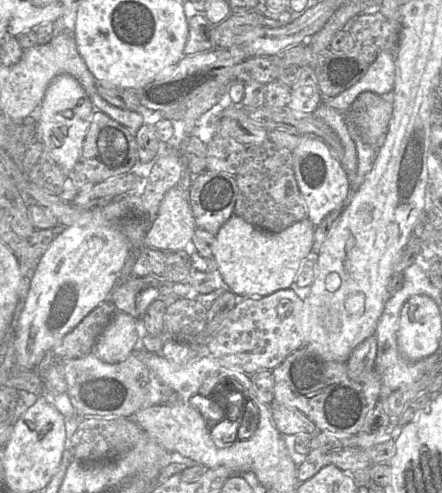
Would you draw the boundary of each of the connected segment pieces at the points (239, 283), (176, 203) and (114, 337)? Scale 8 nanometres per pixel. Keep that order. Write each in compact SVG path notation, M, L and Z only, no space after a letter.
M232 215L215 235L213 259L217 264L217 277L238 297L248 295L268 296L278 290L292 288L296 272L301 263L308 257L317 260L318 252L313 253L313 237L315 226L306 218L300 220L285 230L271 233L261 230L246 222L241 217Z
M175 186L165 194L144 244L165 254L185 250L196 228L188 196Z
M117 312L97 339L92 354L101 361L115 364L126 360L139 349L137 319Z

